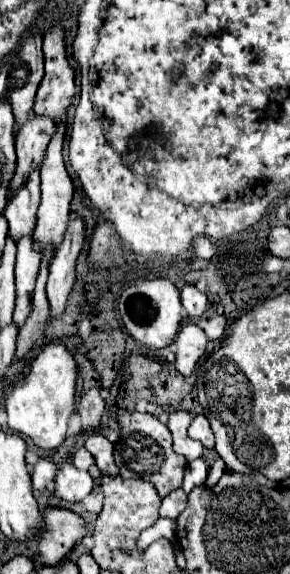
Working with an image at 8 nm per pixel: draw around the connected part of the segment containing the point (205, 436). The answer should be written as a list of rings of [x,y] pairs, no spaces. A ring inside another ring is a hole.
[[[196,415],[190,429],[188,429],[188,435],[192,439],[198,439],[204,447],[212,449],[214,447],[214,433],[212,433],[212,427],[210,427],[210,421],[204,417],[204,415]]]

